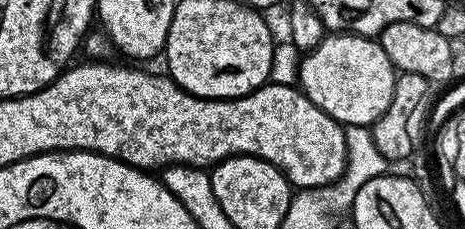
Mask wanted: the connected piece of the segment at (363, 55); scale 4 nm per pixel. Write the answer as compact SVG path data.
M333 32L302 58L300 89L342 126L372 127L387 112L399 74L380 41L363 34Z

